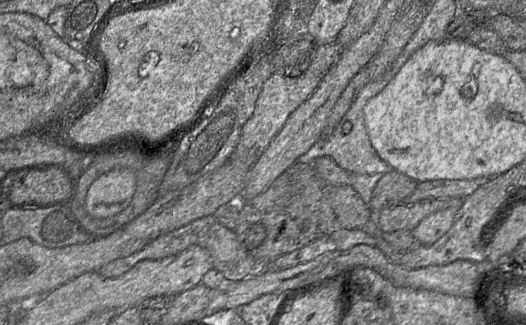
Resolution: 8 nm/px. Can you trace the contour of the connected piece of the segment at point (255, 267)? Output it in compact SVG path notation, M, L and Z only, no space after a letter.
M209 215L157 237L143 249L129 256L113 260L102 266L97 272L106 278L118 277L142 260L162 259L178 254L190 246L195 245L201 246L209 251L212 258L212 267L219 270L226 281L229 282L238 282L249 277L255 277L270 269L269 262L271 261L260 261L254 258L240 243L232 229L219 222L213 215Z

